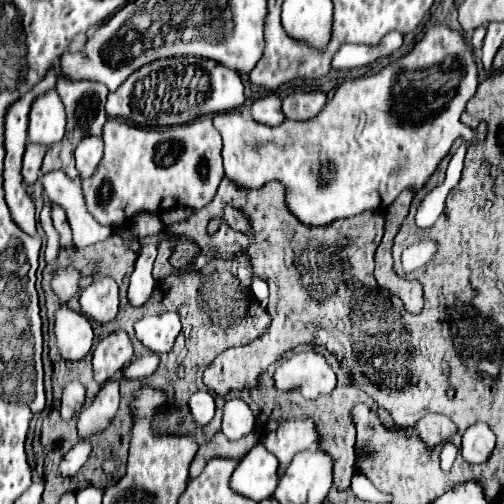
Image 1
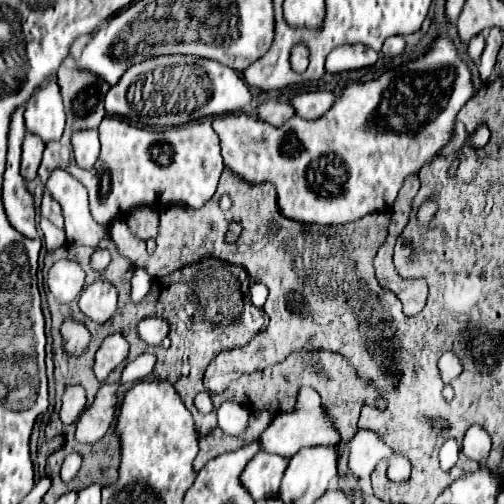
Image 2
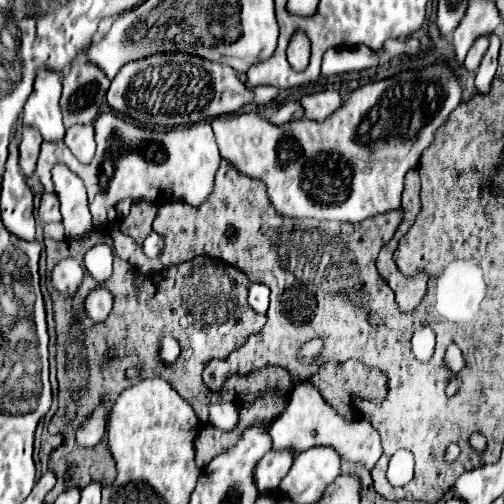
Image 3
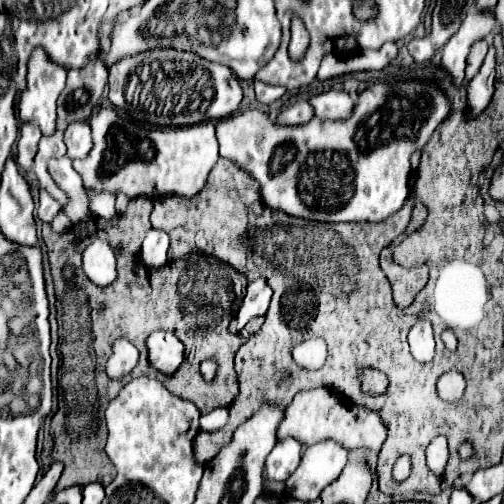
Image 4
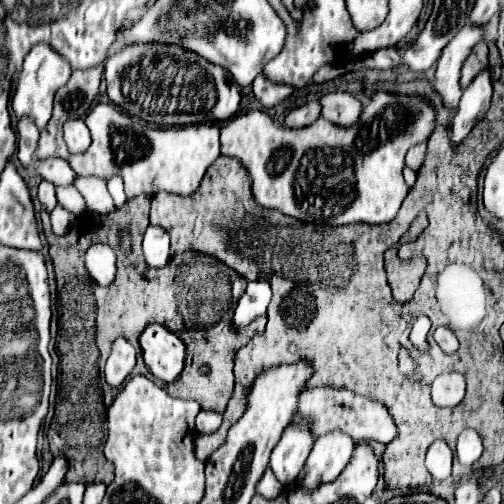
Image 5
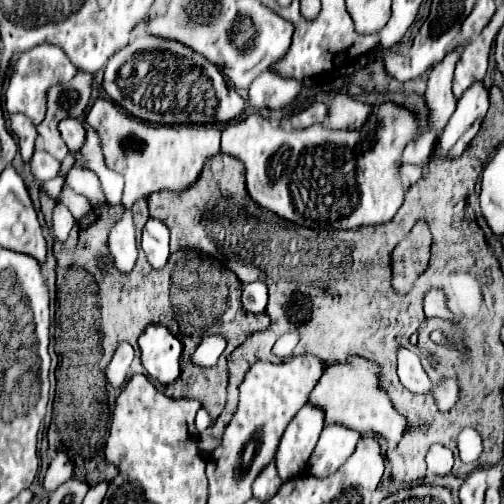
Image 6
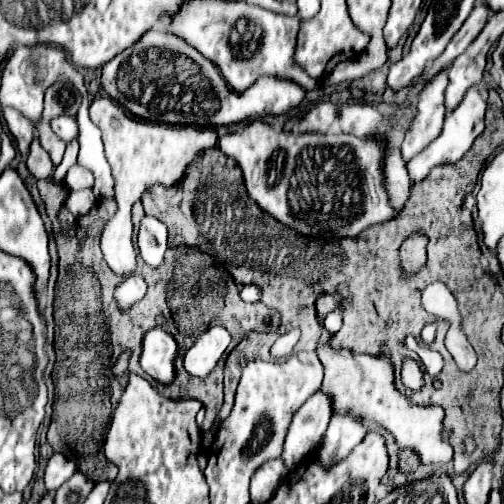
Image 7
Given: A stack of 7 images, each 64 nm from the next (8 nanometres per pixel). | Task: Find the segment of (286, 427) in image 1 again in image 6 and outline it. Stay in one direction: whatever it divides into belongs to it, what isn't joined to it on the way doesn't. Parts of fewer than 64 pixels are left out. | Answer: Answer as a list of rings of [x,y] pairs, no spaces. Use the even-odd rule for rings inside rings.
[[[352,358],[344,364],[330,364],[324,376],[316,382],[316,388],[308,394],[306,404],[316,408],[324,408],[324,426],[340,424],[350,430],[360,432],[362,436],[370,434],[376,438],[384,438],[392,444],[398,444],[404,434],[404,418],[394,410],[386,392],[378,390],[378,368],[374,362],[364,358]]]

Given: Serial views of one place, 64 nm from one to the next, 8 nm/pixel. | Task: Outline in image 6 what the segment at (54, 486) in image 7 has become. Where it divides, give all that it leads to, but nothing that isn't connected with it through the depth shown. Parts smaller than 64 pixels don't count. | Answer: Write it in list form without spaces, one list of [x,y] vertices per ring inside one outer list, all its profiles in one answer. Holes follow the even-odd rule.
[[[60,452],[52,462],[50,462],[50,466],[48,466],[48,470],[46,470],[46,476],[44,476],[44,482],[42,482],[42,488],[46,490],[46,492],[54,492],[60,484],[64,484],[66,480],[70,480],[70,476],[72,476],[72,462],[70,462],[70,458],[64,454],[64,452]]]

